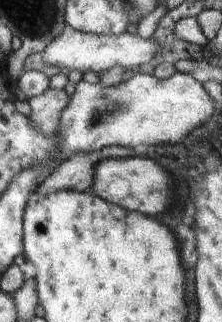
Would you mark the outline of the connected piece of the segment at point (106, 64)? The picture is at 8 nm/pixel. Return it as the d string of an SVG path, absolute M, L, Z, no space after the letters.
M65 25L64 29L57 35L42 51L43 64L51 68L61 69L61 73L68 75L71 70L82 72L93 71L101 74L114 66L126 67L131 70L140 67L153 59L156 55L158 44L153 37L145 40L138 35L131 35L128 32L120 35L94 35L81 32Z

